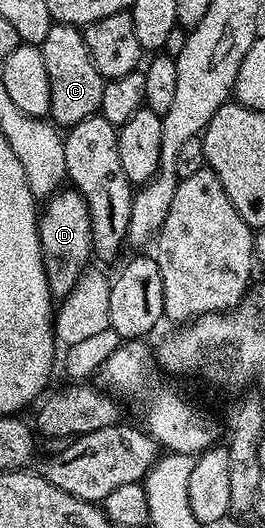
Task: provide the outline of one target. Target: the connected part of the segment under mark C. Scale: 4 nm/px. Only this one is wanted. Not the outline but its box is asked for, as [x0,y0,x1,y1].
[38,23,104,130]

